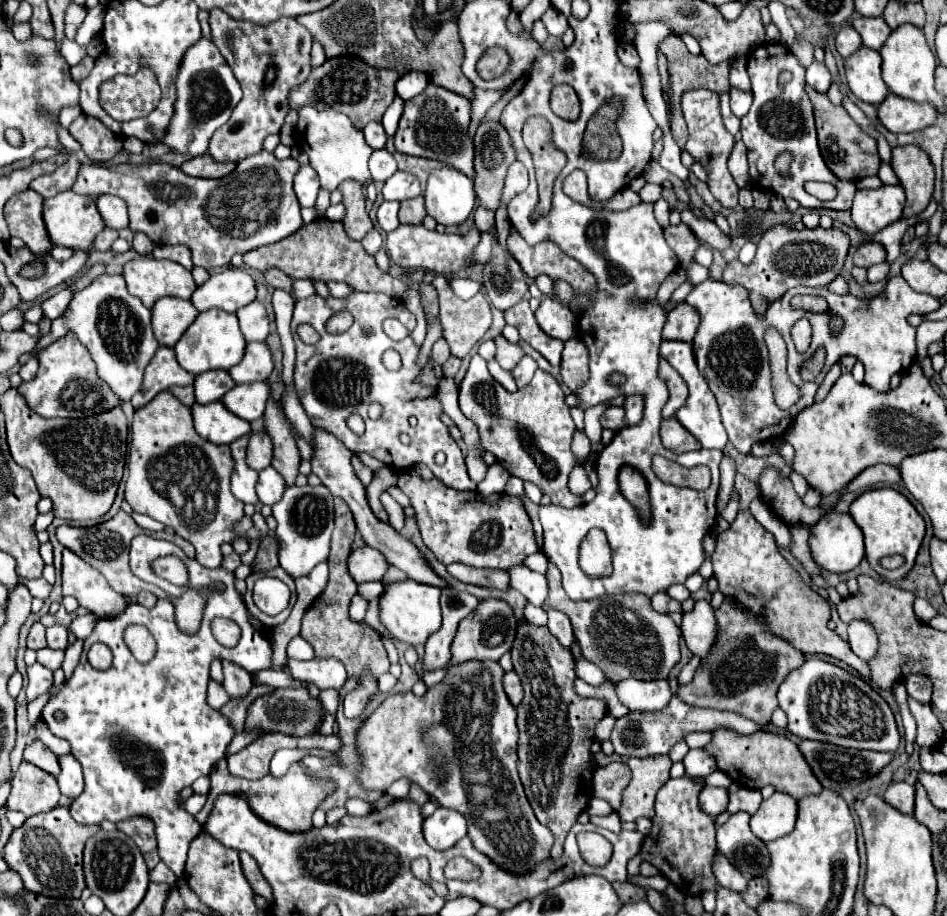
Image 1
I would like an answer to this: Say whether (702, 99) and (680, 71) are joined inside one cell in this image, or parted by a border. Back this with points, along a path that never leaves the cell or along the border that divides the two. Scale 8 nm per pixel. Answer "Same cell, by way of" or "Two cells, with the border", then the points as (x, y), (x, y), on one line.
Two cells, with the border (684, 147), (684, 143), (688, 140), (688, 128), (680, 107), (680, 99), (683, 92), (704, 88), (718, 93)

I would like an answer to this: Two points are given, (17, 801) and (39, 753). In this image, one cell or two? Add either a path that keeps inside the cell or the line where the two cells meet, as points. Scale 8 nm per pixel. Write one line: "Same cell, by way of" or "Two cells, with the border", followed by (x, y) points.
Two cells, with the border (24, 761), (34, 764), (37, 768), (44, 770), (47, 774), (51, 774), (51, 776), (57, 779)

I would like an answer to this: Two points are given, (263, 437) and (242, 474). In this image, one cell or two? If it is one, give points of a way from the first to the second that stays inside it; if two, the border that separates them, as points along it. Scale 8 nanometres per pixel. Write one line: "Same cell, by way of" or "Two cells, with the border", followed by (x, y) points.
Two cells, with the border (249, 437), (248, 446), (246, 447), (246, 461), (247, 464), (251, 468), (253, 468), (253, 470), (256, 470), (258, 473)

